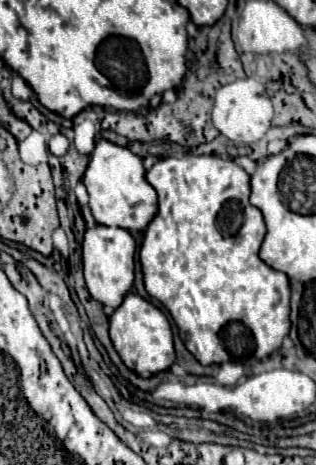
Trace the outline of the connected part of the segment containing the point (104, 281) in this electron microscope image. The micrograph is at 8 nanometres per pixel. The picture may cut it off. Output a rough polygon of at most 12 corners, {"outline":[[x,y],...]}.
{"outline":[[95,225],[83,239],[91,297],[119,307],[133,285],[135,241]]}

